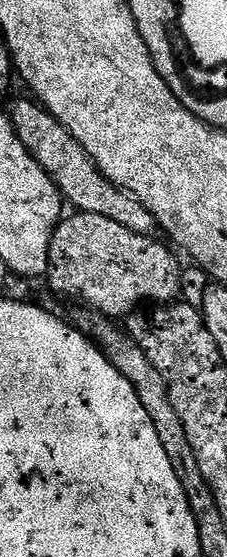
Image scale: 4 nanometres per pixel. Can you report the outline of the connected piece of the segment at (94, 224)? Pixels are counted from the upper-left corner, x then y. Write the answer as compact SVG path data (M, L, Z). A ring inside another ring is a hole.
M78 212L72 215L72 218L64 217L55 227L49 244L45 280L53 291L75 296L88 309L112 320L136 311L142 301L150 299L153 304L169 304L180 297L181 263L166 241L158 242L158 237L129 232L117 220L109 220L109 216Z

